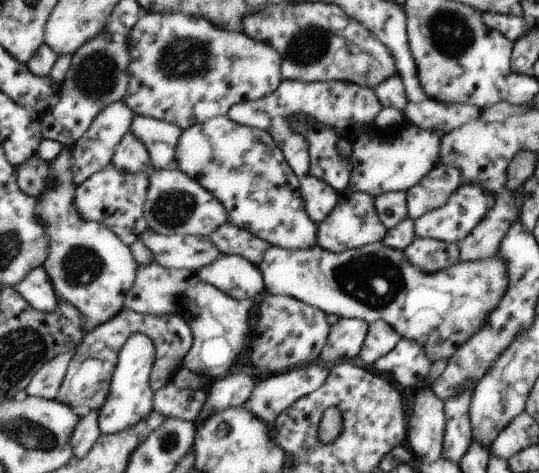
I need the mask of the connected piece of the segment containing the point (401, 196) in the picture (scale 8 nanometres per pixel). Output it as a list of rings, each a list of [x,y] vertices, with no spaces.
[[[404,191],[378,195],[378,197],[374,197],[372,207],[374,207],[374,213],[376,213],[378,221],[388,231],[392,227],[398,227],[398,223],[402,223],[402,219],[406,219],[406,215],[408,215],[408,197],[406,197]]]

